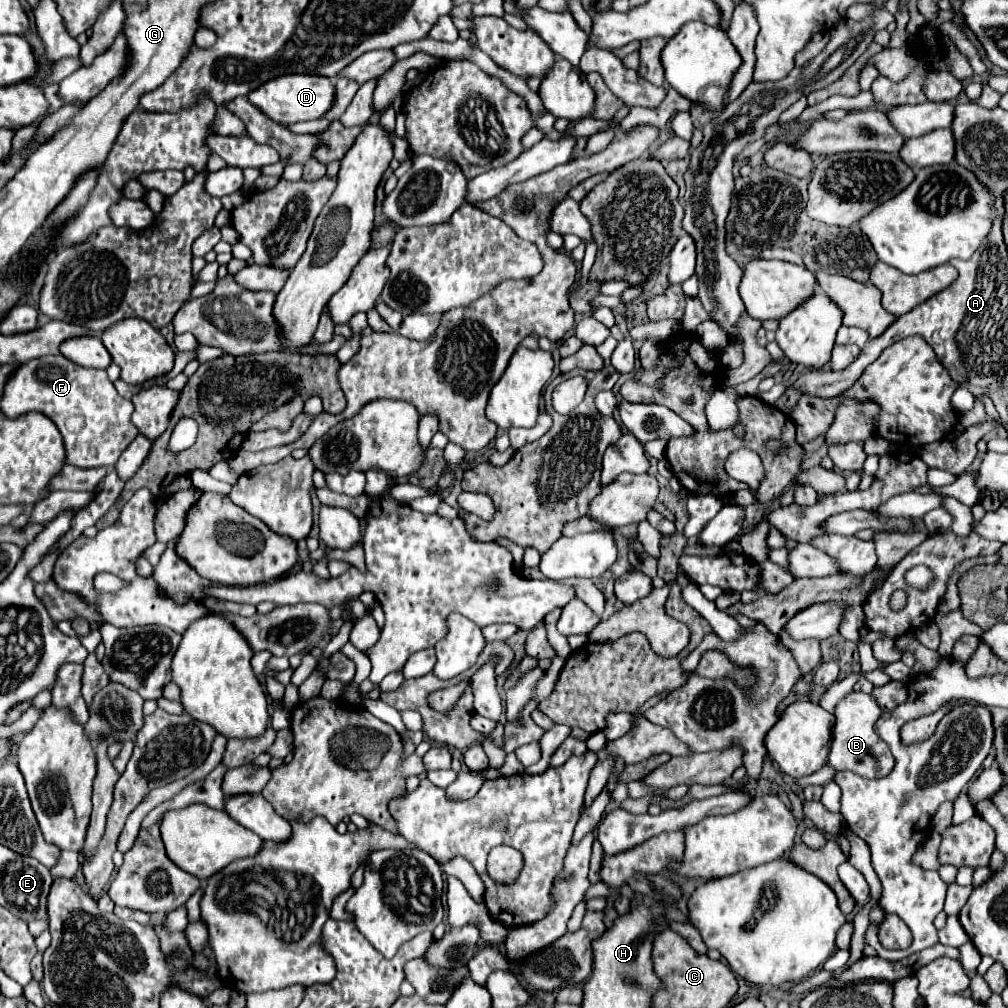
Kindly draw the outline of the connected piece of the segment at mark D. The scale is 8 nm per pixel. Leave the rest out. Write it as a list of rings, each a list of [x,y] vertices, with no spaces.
[[[293,73],[293,75],[281,75],[275,77],[257,89],[253,89],[247,99],[261,109],[269,119],[277,123],[299,123],[299,121],[311,121],[321,119],[323,113],[331,107],[335,95],[335,87],[331,79],[325,79],[323,75],[307,75],[307,73]]]

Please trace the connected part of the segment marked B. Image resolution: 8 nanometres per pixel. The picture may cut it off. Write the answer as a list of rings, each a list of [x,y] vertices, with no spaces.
[[[849,693],[843,701],[835,707],[835,725],[833,725],[833,745],[829,753],[829,765],[837,771],[857,771],[869,779],[877,779],[881,775],[889,775],[893,769],[893,755],[885,743],[881,743],[879,735],[875,733],[873,725],[881,717],[881,707],[877,705],[875,697],[869,693]]]

